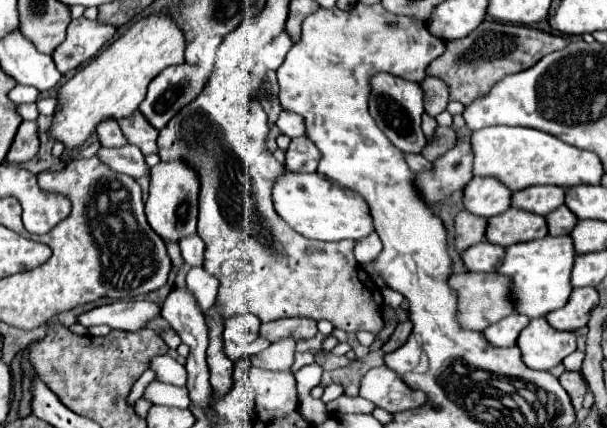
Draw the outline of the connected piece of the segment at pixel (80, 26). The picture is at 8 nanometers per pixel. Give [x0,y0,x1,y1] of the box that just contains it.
[53,17,115,73]

